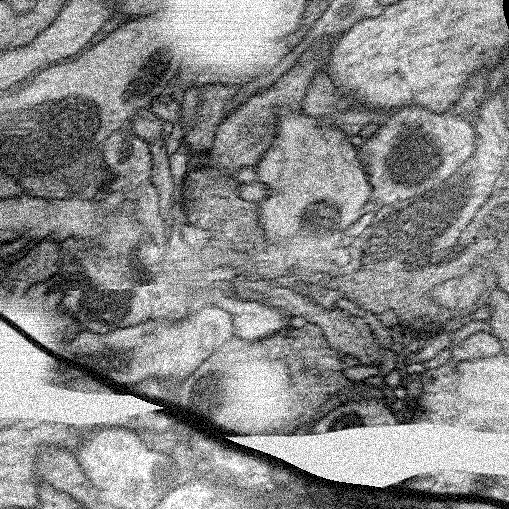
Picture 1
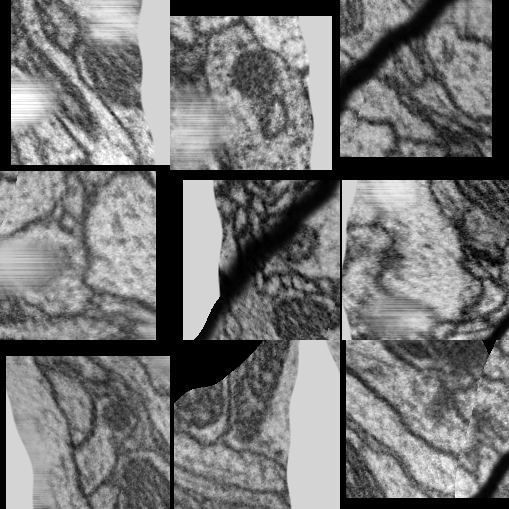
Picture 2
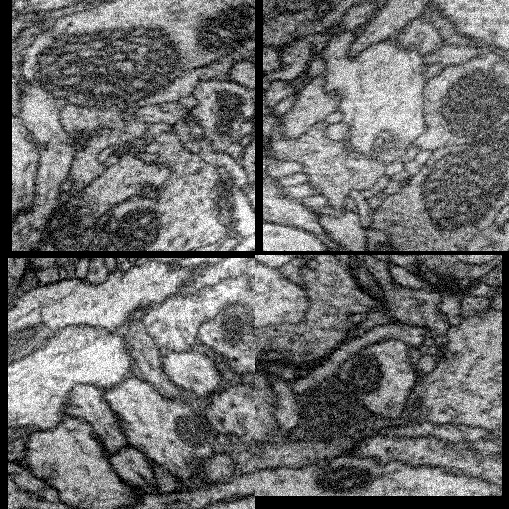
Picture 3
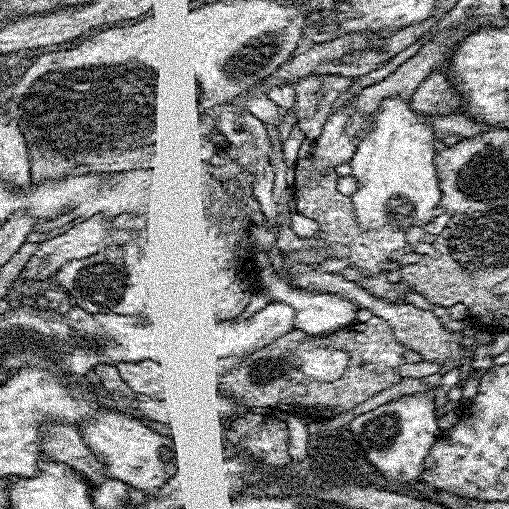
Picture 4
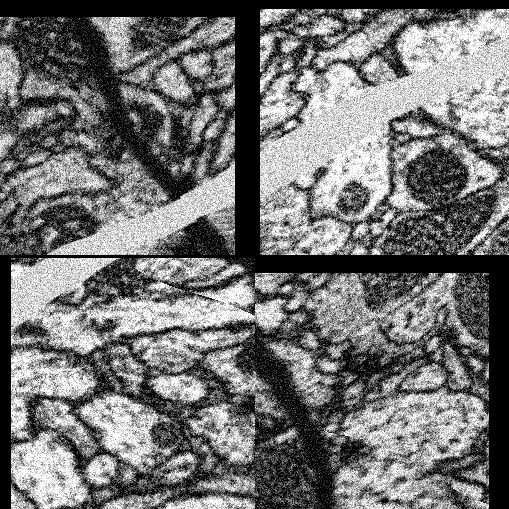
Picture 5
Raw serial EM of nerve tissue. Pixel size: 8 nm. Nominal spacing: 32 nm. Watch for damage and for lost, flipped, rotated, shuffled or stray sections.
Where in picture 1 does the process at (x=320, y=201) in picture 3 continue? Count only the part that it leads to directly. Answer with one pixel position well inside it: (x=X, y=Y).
(x=222, y=273)

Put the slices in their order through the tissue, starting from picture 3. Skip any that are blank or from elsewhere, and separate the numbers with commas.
3, 5, 4, 1, 2

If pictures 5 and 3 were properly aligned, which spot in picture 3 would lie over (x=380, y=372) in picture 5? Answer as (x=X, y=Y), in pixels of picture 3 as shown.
(x=464, y=291)

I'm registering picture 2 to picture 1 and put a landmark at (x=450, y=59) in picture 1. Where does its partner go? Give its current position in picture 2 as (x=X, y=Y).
(x=150, y=284)

